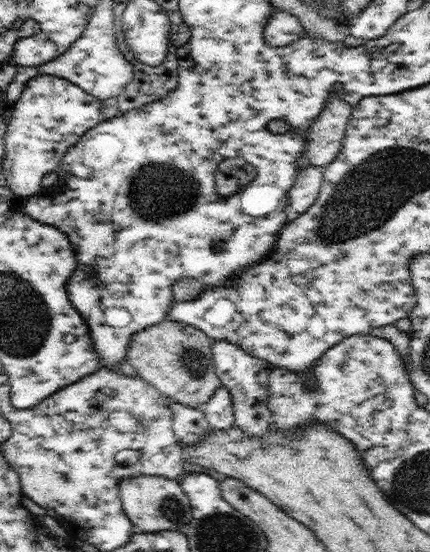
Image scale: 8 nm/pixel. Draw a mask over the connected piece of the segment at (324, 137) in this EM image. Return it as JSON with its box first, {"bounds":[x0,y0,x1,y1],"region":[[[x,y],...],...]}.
{"bounds":[304,95,353,168],"region":[[[335,95],[326,102],[324,110],[308,130],[308,144],[304,154],[310,165],[323,168],[338,156],[352,113],[353,107]]]}

